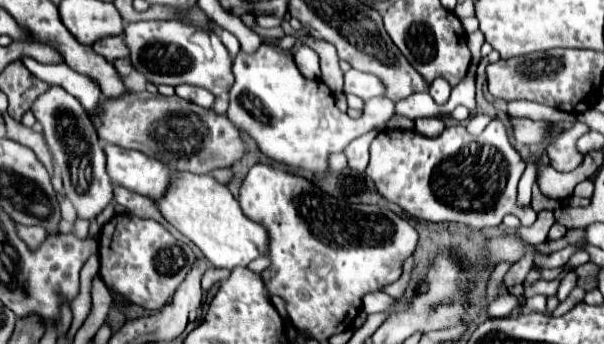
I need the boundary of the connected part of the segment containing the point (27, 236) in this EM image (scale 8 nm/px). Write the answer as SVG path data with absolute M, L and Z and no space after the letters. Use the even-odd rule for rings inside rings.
M17 224L17 230L19 230L19 236L21 236L27 244L31 244L33 248L39 246L39 244L43 242L43 238L49 236L47 228L43 228L43 226L21 226L21 224Z

